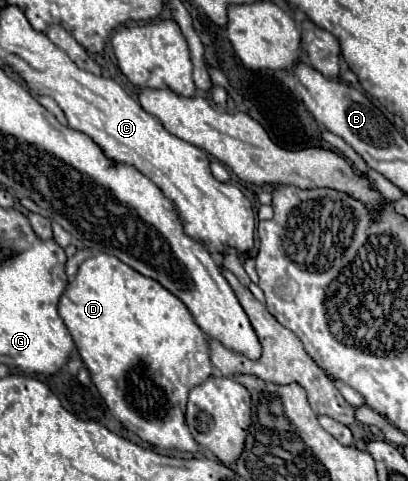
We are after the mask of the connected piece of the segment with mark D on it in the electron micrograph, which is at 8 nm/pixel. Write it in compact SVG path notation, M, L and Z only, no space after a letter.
M99 253L79 265L79 271L67 285L57 311L113 417L155 447L197 453L199 445L189 433L185 405L189 391L211 375L211 359L207 337L193 321L183 301L169 293L161 283L137 273L117 257Z

